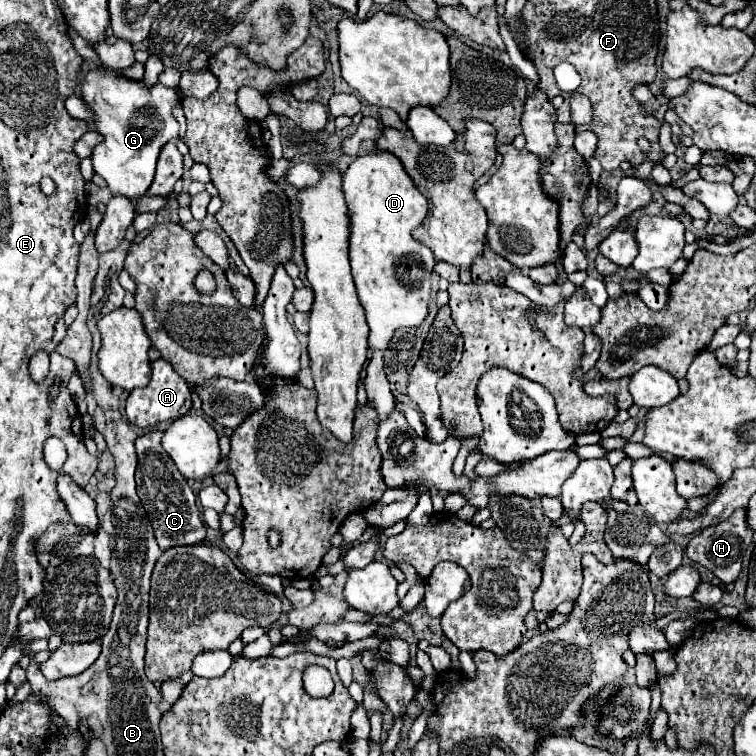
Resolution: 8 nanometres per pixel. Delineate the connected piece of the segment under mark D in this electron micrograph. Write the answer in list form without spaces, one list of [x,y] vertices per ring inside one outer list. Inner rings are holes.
[[[372,150],[370,154],[358,156],[344,172],[342,190],[350,210],[350,266],[358,298],[366,310],[370,326],[368,342],[374,352],[366,369],[364,387],[382,422],[394,410],[394,394],[384,372],[382,350],[388,346],[396,328],[420,326],[428,314],[430,276],[436,258],[430,248],[414,240],[412,232],[426,220],[430,208],[392,152]]]

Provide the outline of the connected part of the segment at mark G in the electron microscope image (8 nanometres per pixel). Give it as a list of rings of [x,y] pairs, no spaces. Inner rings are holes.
[[[100,68],[90,70],[84,78],[82,98],[94,110],[96,130],[104,136],[104,142],[92,152],[94,172],[106,180],[114,196],[126,196],[136,204],[154,180],[160,148],[178,136],[178,122],[172,118],[172,108],[178,104],[176,88],[164,84],[146,88],[144,82],[112,76],[110,68]]]

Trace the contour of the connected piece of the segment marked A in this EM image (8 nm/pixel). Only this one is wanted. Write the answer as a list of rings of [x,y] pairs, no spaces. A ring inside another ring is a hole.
[[[156,360],[156,362],[152,362],[152,380],[148,382],[148,386],[136,388],[130,392],[130,396],[126,400],[126,416],[128,416],[130,424],[140,426],[140,428],[176,420],[176,418],[182,418],[192,408],[190,396],[192,396],[192,390],[188,386],[188,382],[182,380],[182,376],[178,376],[174,372],[172,364],[166,360]]]

